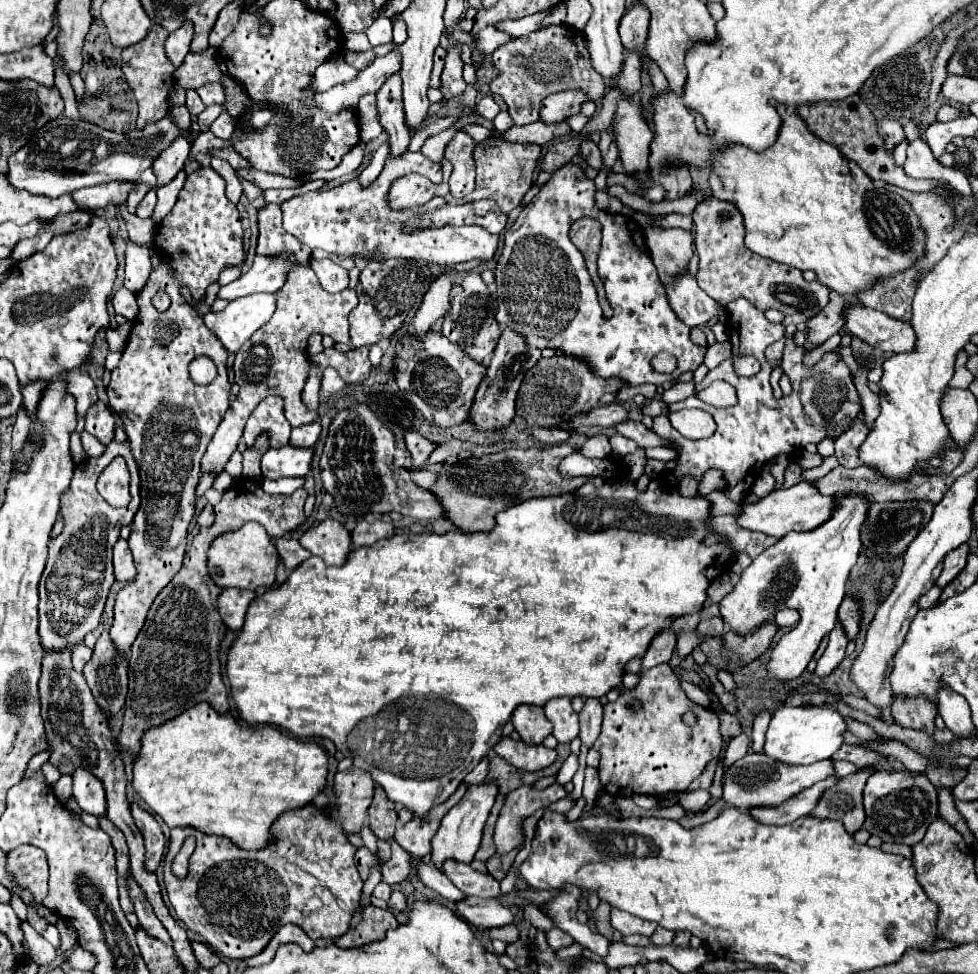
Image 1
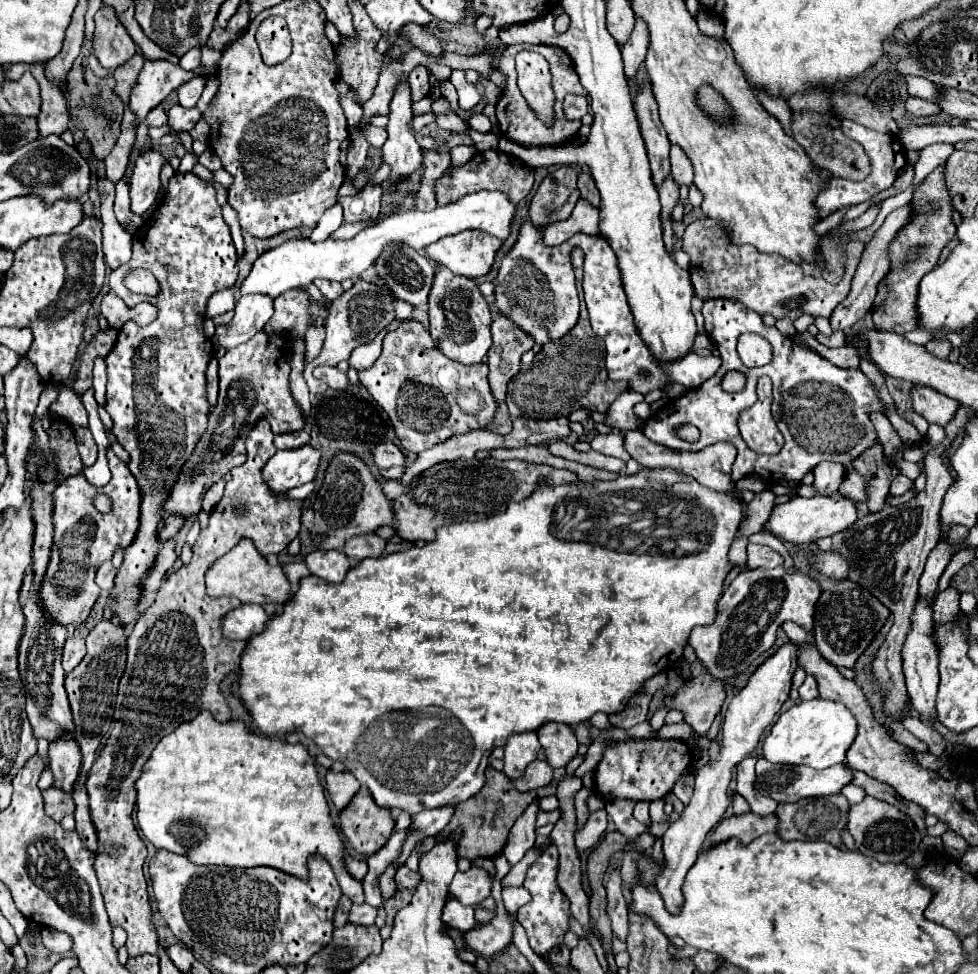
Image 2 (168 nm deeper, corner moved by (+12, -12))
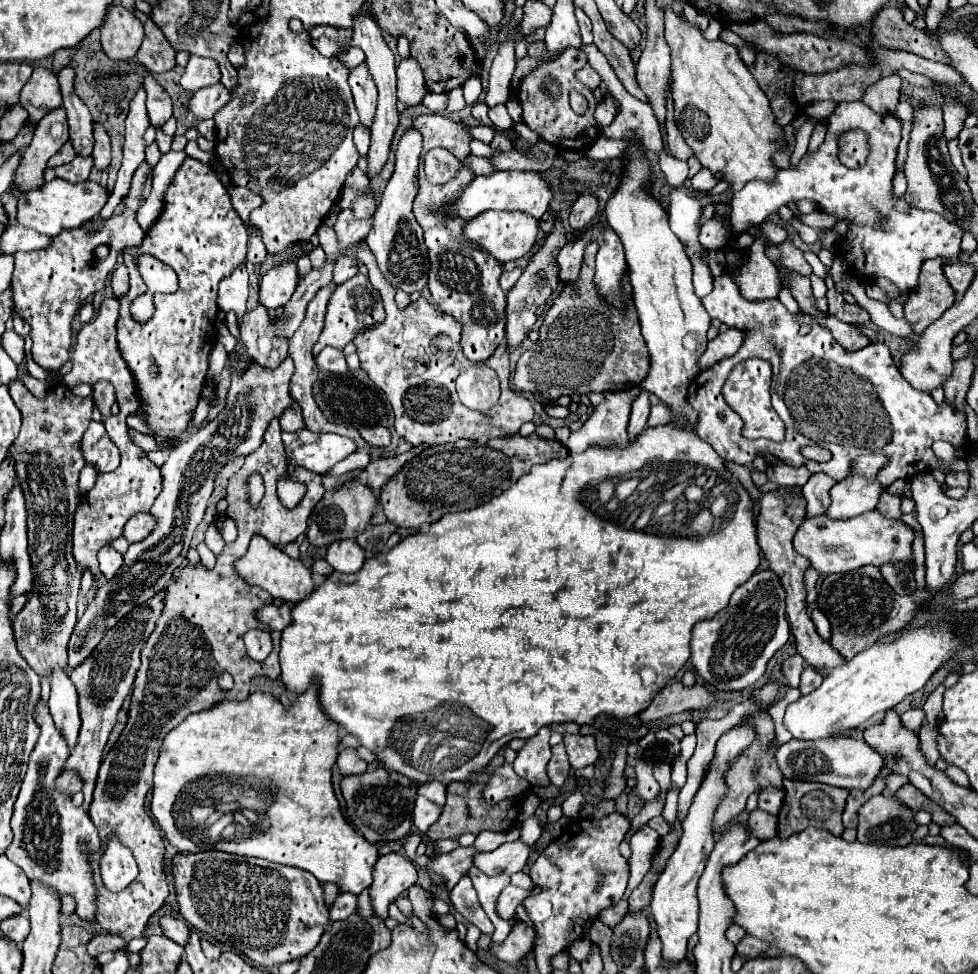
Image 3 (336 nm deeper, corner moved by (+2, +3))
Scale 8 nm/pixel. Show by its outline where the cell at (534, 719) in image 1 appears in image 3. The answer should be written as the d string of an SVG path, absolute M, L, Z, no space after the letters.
M542 728L536 736L526 740L524 748L518 752L514 760L514 770L520 778L528 780L532 786L550 786L550 778L546 776L546 764L550 760L550 728Z

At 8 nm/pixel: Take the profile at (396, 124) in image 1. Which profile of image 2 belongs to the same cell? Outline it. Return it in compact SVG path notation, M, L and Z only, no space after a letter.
M368 181L362 187L362 191L358 191L356 195L342 197L344 203L340 203L340 205L344 207L344 221L346 223L354 223L354 221L376 219L380 215L382 195L384 195L382 185L372 185Z

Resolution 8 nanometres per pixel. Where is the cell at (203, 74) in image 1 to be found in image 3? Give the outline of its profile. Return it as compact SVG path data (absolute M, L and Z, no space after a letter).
M134 12L134 16L142 22L144 26L144 42L136 54L136 62L140 66L144 66L146 70L150 70L152 74L162 74L168 72L170 68L174 68L174 48L170 48L170 44L166 42L164 34L158 30L158 26L152 22L150 16L142 14L142 12Z

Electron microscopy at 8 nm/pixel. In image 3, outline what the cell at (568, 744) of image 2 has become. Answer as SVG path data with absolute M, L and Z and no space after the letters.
M566 734L564 736L564 744L566 744L566 752L570 758L570 766L574 770L592 766L598 758L598 750L596 750L596 742L592 736L580 736L580 734Z

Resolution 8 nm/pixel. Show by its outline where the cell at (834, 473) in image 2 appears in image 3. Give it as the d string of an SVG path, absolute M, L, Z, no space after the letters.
M826 474L810 476L806 486L802 486L802 494L808 500L806 518L814 518L814 516L826 514L826 508L830 506L830 488L834 484L836 482L830 476L826 476Z

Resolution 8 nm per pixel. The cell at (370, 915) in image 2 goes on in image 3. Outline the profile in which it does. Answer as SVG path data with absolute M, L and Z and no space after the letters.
M340 894L334 904L330 906L330 920L346 920L350 914L354 914L356 910L356 896L354 894Z

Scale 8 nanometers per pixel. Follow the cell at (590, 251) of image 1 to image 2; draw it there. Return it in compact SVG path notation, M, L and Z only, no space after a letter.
M573 249L571 261L580 300L580 321L566 337L544 345L536 353L534 363L530 367L522 367L518 375L510 381L506 393L506 405L512 419L516 417L532 419L532 413L572 413L580 407L604 413L614 403L614 399L628 389L624 381L610 381L606 375L604 343L598 335L594 335L590 327L584 301L582 287L584 254L581 249Z

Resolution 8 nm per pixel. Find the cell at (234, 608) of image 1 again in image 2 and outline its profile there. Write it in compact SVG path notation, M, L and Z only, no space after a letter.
M244 603L236 611L230 611L222 619L222 633L226 639L242 639L246 641L252 633L258 633L264 629L264 623L268 621L268 615L262 605Z

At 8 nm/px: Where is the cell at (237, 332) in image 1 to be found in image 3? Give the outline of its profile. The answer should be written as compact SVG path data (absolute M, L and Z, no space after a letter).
M286 262L270 268L260 282L260 304L266 308L280 308L286 304L298 284L296 262Z

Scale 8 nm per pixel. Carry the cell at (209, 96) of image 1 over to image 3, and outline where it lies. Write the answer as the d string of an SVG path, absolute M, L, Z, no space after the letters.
M190 56L186 72L180 80L180 84L186 92L196 92L200 88L218 84L218 82L220 82L220 68L218 68L218 62L214 58Z

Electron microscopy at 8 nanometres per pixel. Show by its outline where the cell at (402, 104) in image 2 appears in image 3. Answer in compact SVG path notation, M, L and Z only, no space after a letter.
M408 128L396 150L396 170L382 194L378 210L374 212L372 230L366 236L366 242L376 256L378 268L380 268L382 276L386 278L386 282L394 290L404 290L408 294L422 292L422 288L428 282L428 270L430 270L422 228L412 214L412 200L418 192L420 154L422 154L422 136L414 128Z

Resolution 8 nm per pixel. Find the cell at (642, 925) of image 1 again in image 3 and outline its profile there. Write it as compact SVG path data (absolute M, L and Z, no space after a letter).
M650 826L640 828L632 838L630 838L630 848L632 848L632 856L628 860L630 864L630 882L626 888L626 896L630 896L630 892L644 880L644 876L650 870L650 862L658 850L660 844L660 836L656 830L652 830Z

